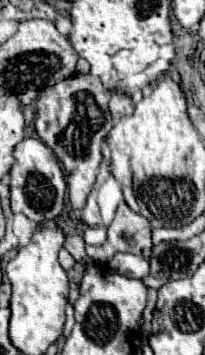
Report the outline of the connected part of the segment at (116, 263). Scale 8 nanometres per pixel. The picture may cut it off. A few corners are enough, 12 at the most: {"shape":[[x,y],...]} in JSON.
{"shape":[[129,253],[113,255],[109,267],[125,277],[143,279],[149,261]]}

